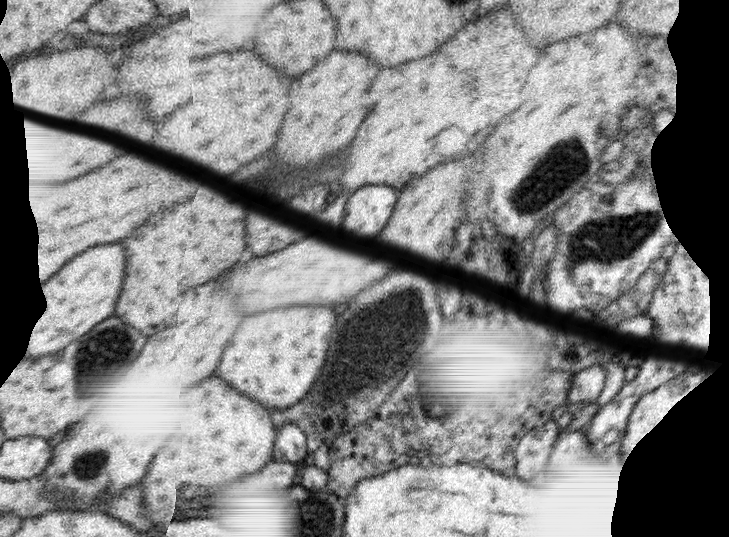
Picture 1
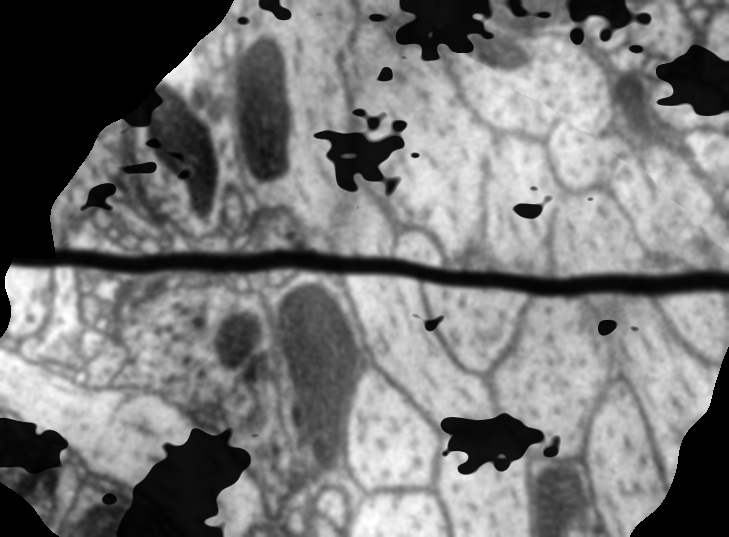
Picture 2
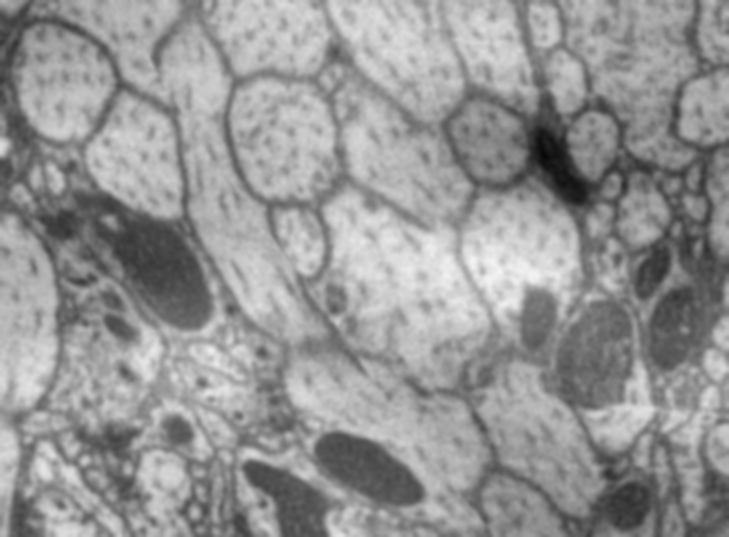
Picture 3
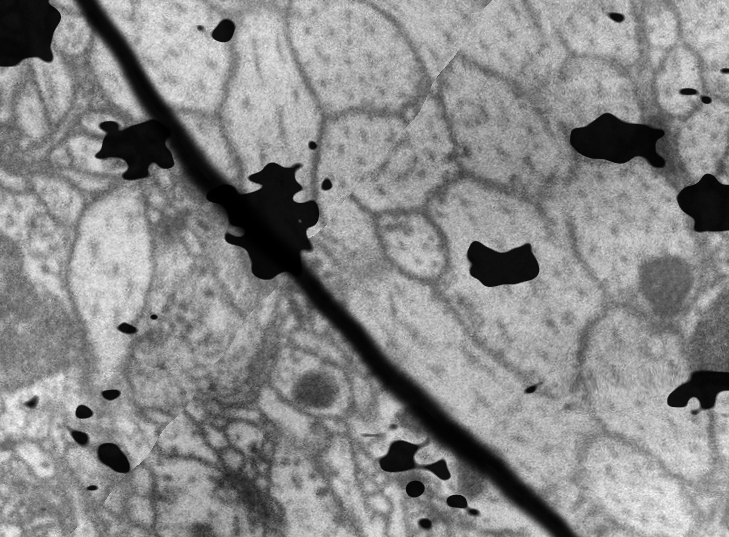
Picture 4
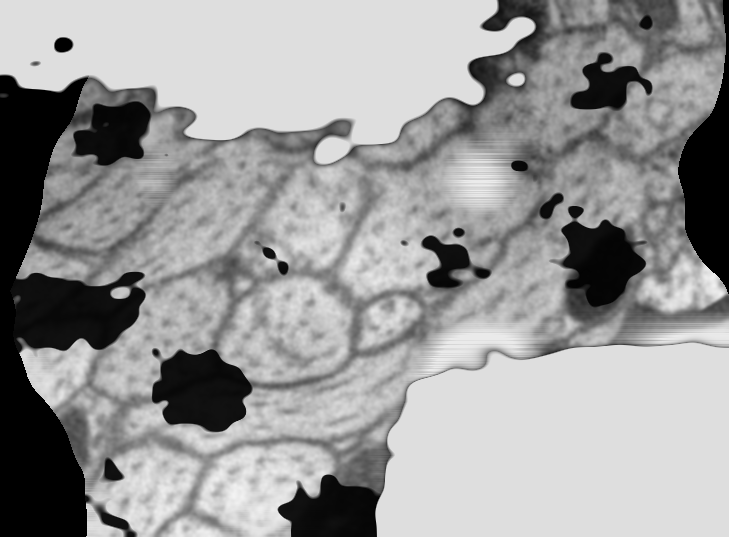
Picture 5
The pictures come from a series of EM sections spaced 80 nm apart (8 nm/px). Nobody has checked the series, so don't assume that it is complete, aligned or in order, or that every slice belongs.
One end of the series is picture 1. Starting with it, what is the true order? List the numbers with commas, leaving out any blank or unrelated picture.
1, 2, 3, 5, 4

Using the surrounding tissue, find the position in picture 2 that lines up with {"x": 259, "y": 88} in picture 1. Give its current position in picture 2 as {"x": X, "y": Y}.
{"x": 576, "y": 202}

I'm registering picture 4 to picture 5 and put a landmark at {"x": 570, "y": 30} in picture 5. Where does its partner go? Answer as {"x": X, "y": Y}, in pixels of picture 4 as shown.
{"x": 716, "y": 413}

